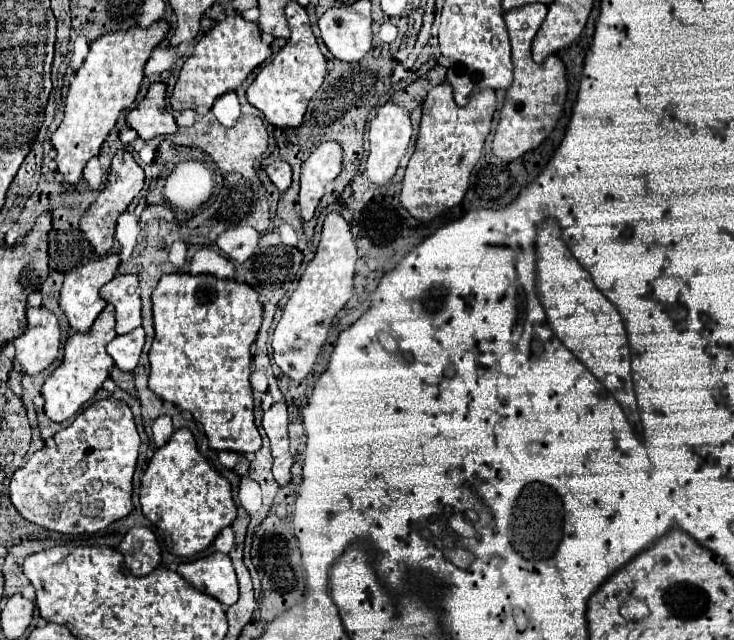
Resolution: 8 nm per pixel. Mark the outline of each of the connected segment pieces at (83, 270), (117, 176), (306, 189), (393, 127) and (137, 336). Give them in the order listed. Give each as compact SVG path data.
M110 253L102 259L96 259L88 265L82 265L78 269L72 269L62 285L62 293L60 293L60 309L64 311L64 315L70 321L70 327L74 331L88 331L94 323L94 319L100 315L100 311L106 307L106 301L98 295L98 291L112 281L112 277L116 275L116 269L120 265L120 255L118 253Z
M124 149L116 151L104 189L98 193L96 201L88 207L88 211L80 219L80 229L84 231L86 239L94 245L94 251L98 255L106 255L112 249L116 219L120 213L126 211L126 207L132 203L132 199L142 191L142 185L144 185L144 169L134 161L134 157L128 151L124 151Z
M334 141L318 145L312 155L302 163L300 177L300 215L304 221L314 217L316 205L324 195L324 189L330 181L334 181L342 167L342 147Z
M390 101L386 105L382 105L378 115L372 119L370 131L368 131L370 153L366 159L366 171L368 171L368 177L372 183L386 185L394 177L398 163L406 155L406 149L410 145L410 137L412 137L412 123L410 123L408 113Z
M138 327L126 335L118 335L108 343L108 355L120 371L134 371L144 347L144 329Z

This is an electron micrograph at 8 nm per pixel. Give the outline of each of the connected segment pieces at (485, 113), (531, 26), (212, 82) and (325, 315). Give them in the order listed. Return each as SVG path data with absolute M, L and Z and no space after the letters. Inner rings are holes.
M440 83L432 87L422 103L422 123L416 149L408 161L400 201L404 209L418 221L430 221L444 209L458 205L468 189L468 179L482 155L484 141L496 111L494 89L484 89L470 97L468 105L458 107L452 99L452 87Z
M532 3L526 7L510 9L504 13L504 21L510 33L512 43L512 63L514 63L514 83L506 93L504 107L500 111L500 121L494 133L492 151L504 161L522 157L524 153L536 149L554 129L560 119L564 101L566 101L566 67L560 57L548 57L544 63L534 63L532 59L532 41L548 13L548 7L542 3ZM542 129L542 135L540 135Z
M240 13L228 15L200 39L200 43L194 47L194 53L182 65L174 93L170 97L172 109L184 111L184 109L196 109L200 105L210 109L216 97L240 87L242 81L252 73L252 69L264 63L270 55L272 49L268 43L262 41L258 23L246 21Z
M338 211L328 213L322 237L316 247L314 259L308 263L302 279L298 281L296 291L290 295L282 319L278 321L274 335L272 335L272 349L274 361L282 369L284 375L292 379L304 379L322 351L322 345L328 337L332 319L336 313L346 305L352 297L352 279L354 279L354 265L356 265L356 245L350 233L350 225Z

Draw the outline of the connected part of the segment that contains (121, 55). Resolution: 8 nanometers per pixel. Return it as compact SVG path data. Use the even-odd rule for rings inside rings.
M158 19L150 27L132 25L128 29L104 33L102 37L90 43L90 53L70 83L64 121L50 137L58 153L56 155L58 171L64 175L66 183L80 181L84 165L94 155L100 153L100 147L108 131L116 125L120 117L120 111L134 103L144 77L144 65L152 49L164 39L168 29L170 29L168 21Z

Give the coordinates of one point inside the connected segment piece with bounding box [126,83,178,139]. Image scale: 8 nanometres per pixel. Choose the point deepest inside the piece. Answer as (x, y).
(151, 118)

